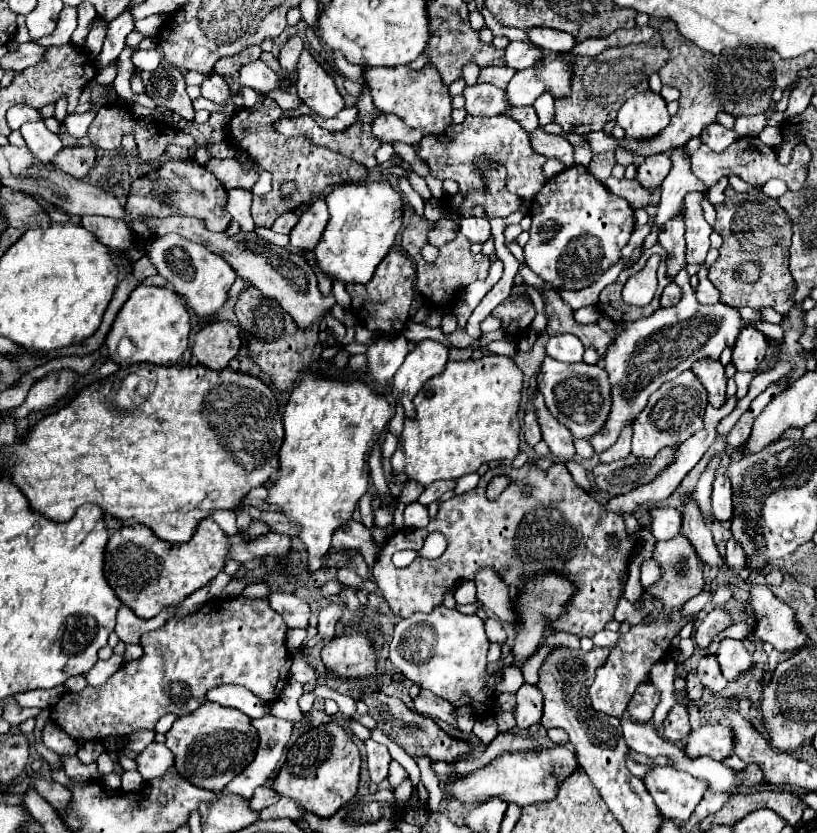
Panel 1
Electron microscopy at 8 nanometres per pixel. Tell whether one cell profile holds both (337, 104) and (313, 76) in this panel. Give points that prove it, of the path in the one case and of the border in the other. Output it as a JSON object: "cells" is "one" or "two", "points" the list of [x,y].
{"cells":"one","points":[[330,88]]}

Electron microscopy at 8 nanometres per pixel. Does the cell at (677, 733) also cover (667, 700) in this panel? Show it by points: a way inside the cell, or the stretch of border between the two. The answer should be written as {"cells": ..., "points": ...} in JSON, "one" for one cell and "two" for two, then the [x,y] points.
{"cells":"two","points":[[661,730],[662,724],[666,719],[667,713],[676,704]]}

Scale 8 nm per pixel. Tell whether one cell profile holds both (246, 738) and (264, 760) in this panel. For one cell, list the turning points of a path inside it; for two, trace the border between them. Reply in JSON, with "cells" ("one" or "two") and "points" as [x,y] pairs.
{"cells":"two","points":[[246,769],[246,766],[253,762],[254,754],[256,754],[258,747],[258,733],[253,727],[252,720]]}

